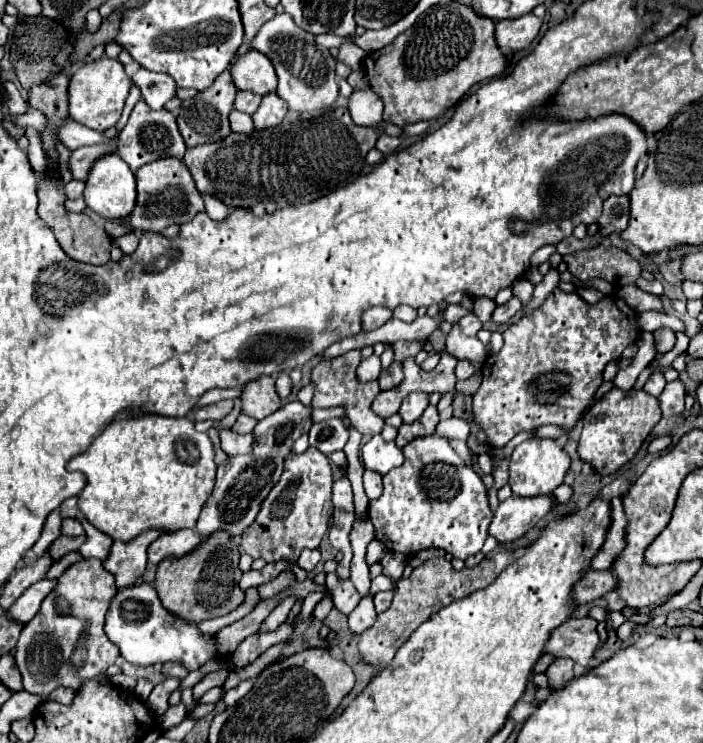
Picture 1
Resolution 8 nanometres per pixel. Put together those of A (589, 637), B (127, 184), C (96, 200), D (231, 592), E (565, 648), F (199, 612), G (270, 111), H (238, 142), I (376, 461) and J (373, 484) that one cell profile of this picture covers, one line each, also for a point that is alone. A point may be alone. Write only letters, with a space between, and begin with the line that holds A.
A E
B C
D F
G
H
I
J

